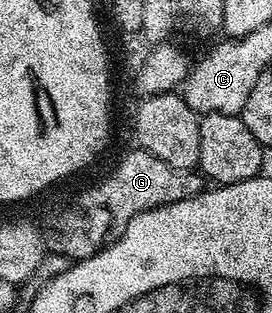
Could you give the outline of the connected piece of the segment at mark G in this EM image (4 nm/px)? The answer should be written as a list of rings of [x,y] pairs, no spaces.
[[[133,149],[114,167],[114,172],[95,186],[95,197],[100,199],[103,205],[114,210],[117,220],[127,223],[132,217],[136,217],[142,211],[153,207],[162,207],[166,203],[184,201],[188,197],[198,195],[204,190],[204,179],[197,170],[181,171],[172,169],[160,157],[141,149]]]

